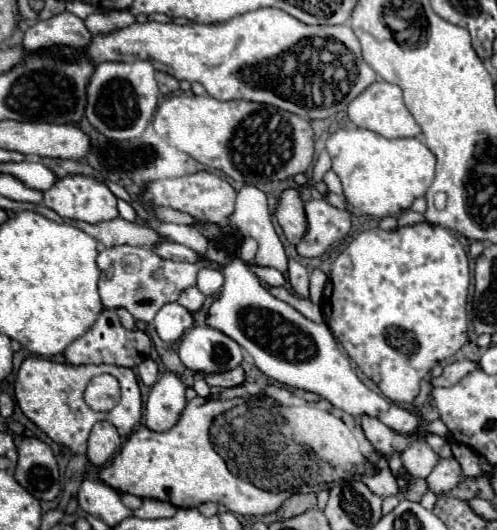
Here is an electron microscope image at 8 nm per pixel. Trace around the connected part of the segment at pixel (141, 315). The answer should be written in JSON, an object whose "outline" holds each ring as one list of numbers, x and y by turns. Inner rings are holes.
{"outline":[[115,246,115,248,103,248,97,256,97,266,101,270,99,276,99,296,107,310,119,310,125,308,133,314,135,320,149,324,155,314,171,300,177,300,179,292,183,292,189,286,195,286,195,276,199,268,219,268,211,262,197,262,197,264,185,264,185,262,173,262,163,260,153,250,137,248,137,246]]}

